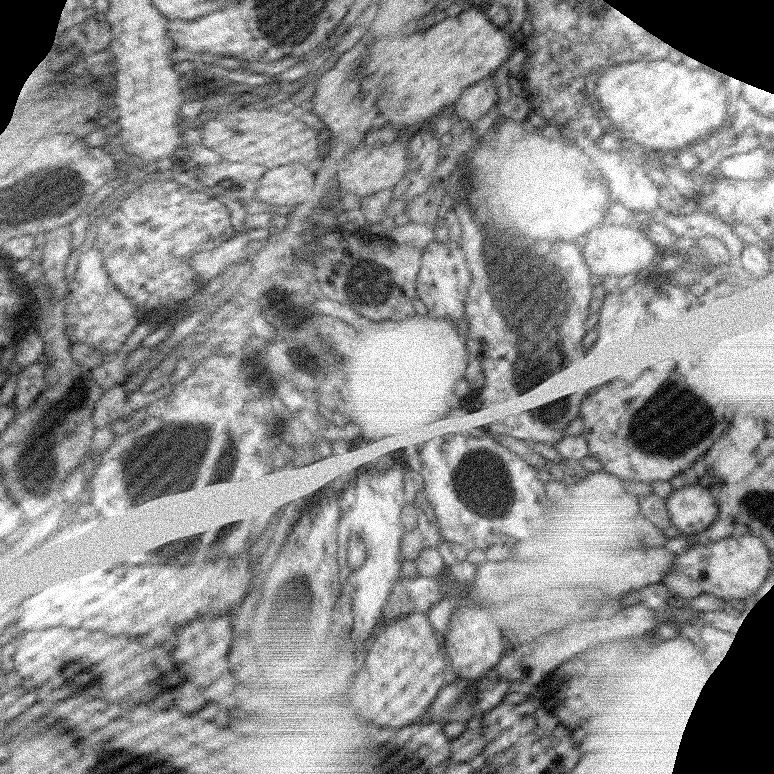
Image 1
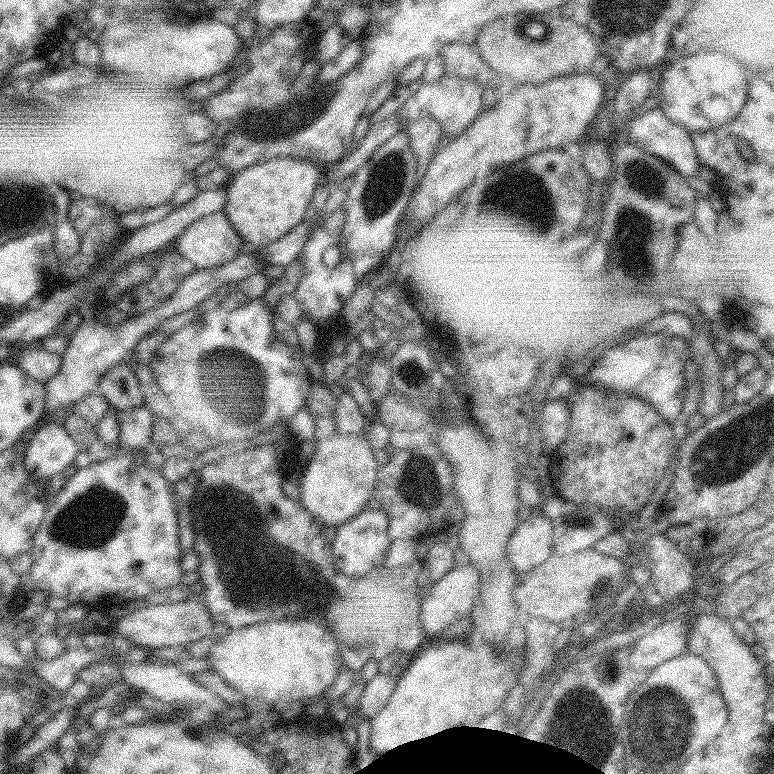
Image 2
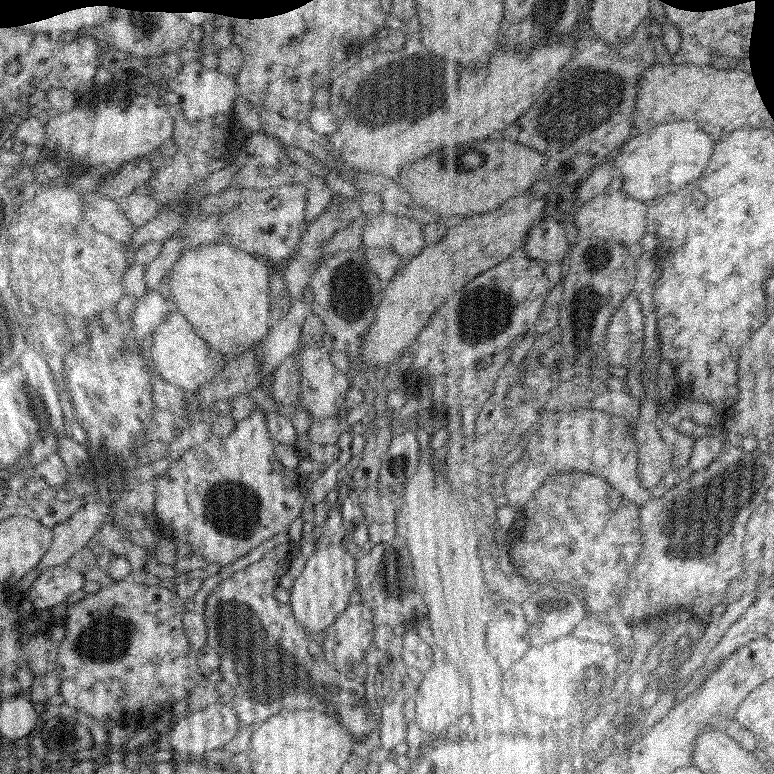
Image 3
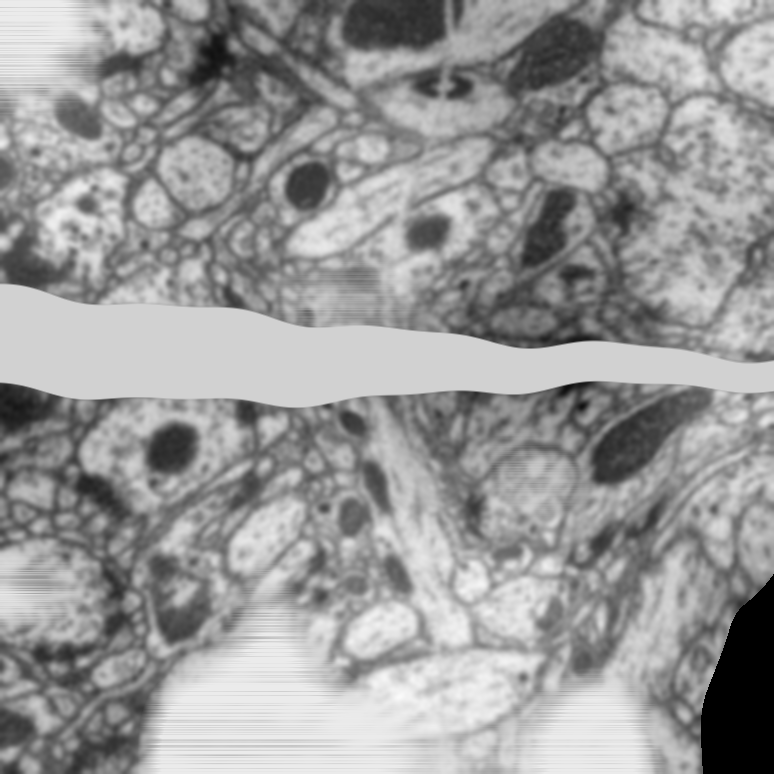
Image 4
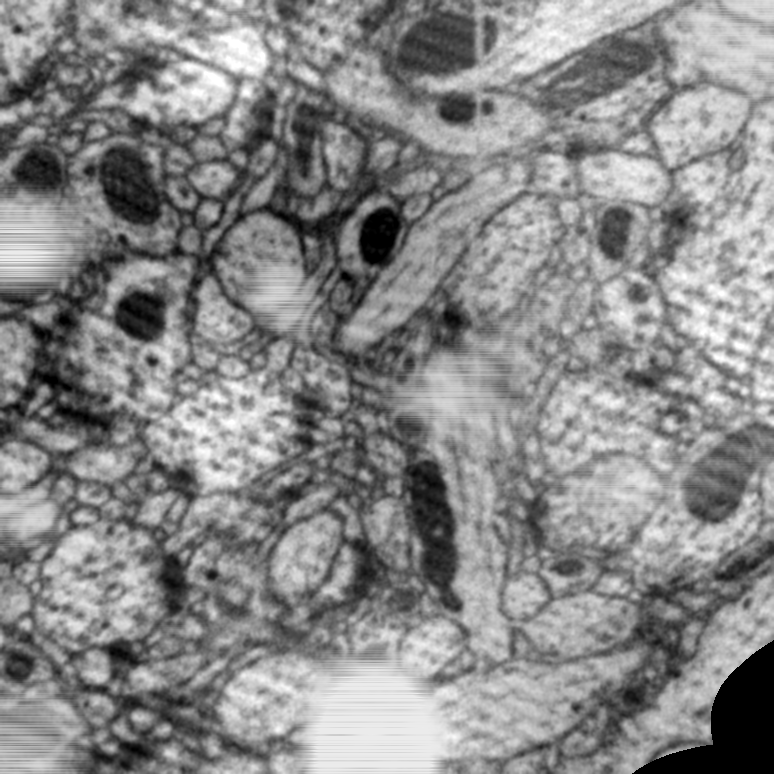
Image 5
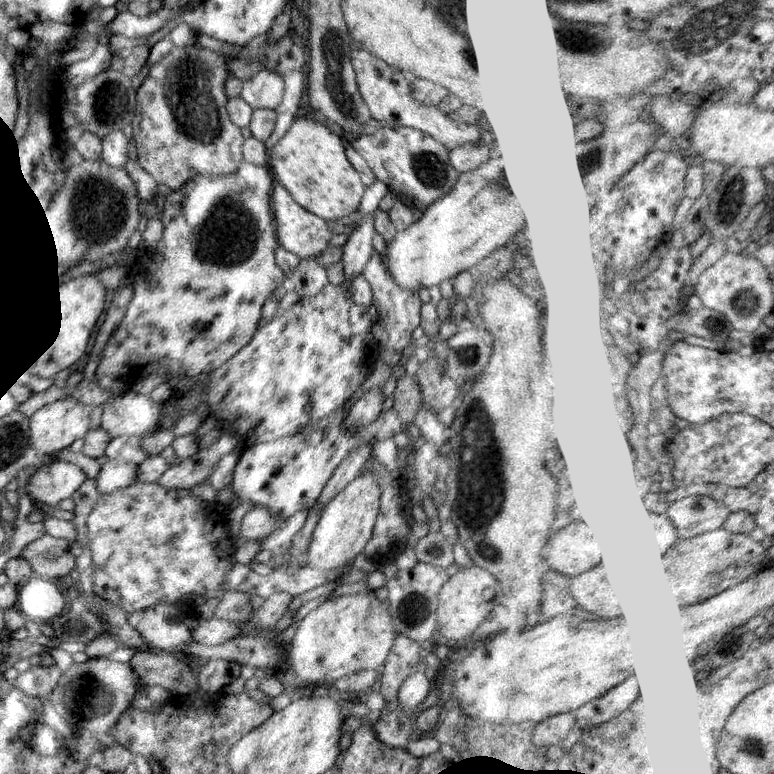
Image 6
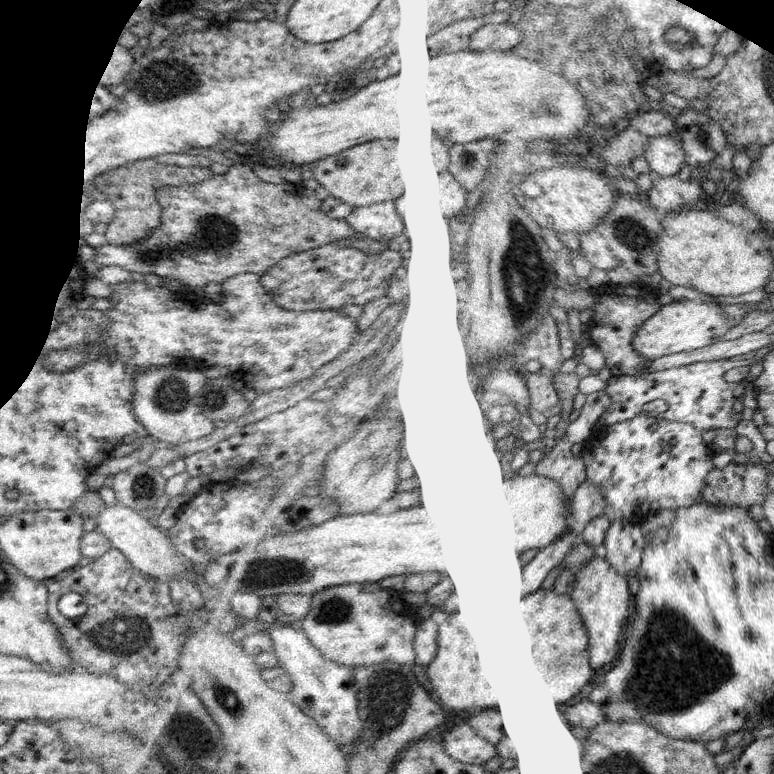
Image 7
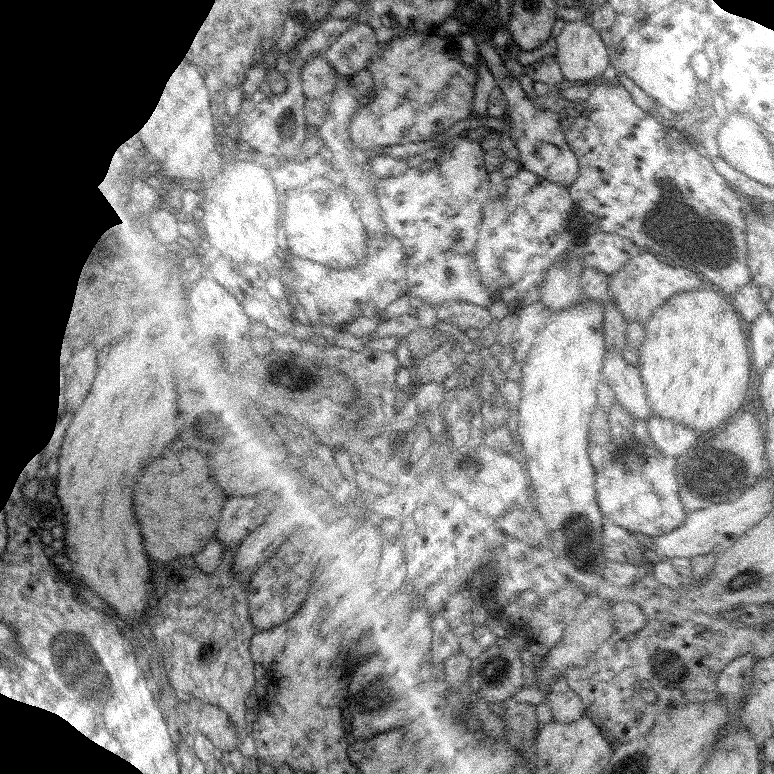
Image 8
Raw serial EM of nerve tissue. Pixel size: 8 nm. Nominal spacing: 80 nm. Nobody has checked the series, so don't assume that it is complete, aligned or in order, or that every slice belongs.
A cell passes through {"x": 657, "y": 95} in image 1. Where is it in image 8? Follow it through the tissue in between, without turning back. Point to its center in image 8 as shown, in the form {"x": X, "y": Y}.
{"x": 175, "y": 128}

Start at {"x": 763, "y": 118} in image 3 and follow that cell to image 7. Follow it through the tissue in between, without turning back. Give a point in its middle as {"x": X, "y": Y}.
{"x": 0, "y": 607}

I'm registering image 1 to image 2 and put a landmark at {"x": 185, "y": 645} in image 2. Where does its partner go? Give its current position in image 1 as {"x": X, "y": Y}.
{"x": 609, "y": 224}

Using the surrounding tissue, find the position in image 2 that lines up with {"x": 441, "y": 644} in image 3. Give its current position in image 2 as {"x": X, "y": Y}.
{"x": 463, "y": 551}

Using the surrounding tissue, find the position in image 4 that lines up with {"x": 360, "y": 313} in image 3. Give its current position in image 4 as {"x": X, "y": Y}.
{"x": 311, "y": 206}

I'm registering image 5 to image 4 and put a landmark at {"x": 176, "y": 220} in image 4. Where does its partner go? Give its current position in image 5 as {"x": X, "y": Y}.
{"x": 243, "y": 329}

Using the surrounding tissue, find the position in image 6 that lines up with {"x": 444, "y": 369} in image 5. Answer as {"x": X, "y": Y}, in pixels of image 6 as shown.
{"x": 511, "y": 315}

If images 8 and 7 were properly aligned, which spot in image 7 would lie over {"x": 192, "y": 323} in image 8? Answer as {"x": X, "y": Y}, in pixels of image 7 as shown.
{"x": 551, "y": 166}

